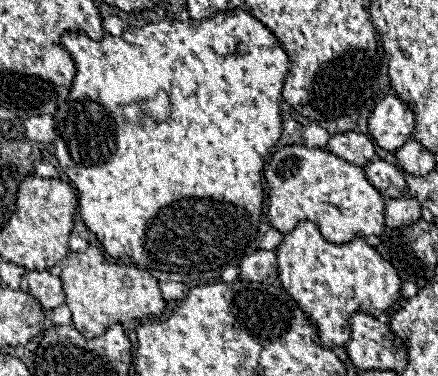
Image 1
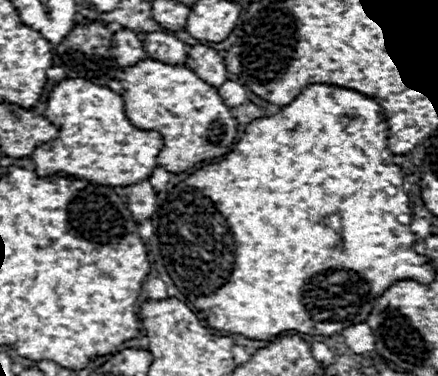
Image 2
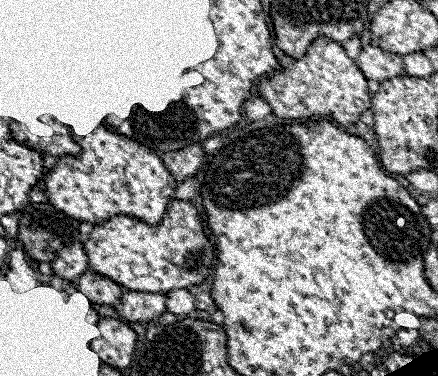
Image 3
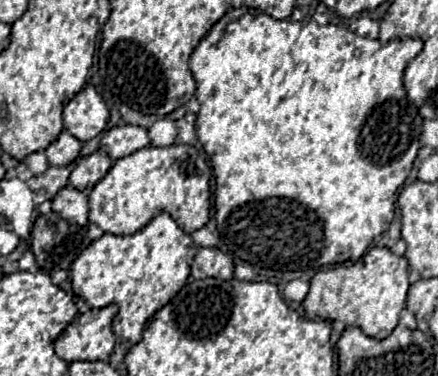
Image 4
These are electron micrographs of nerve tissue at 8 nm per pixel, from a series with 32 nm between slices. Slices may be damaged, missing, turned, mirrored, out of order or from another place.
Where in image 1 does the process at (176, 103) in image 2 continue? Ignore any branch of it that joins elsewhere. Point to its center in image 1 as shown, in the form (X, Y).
(304, 184)

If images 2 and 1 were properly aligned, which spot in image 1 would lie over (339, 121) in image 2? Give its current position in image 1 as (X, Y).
(243, 53)

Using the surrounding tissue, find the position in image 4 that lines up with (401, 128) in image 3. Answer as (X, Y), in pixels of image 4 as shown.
(426, 226)

